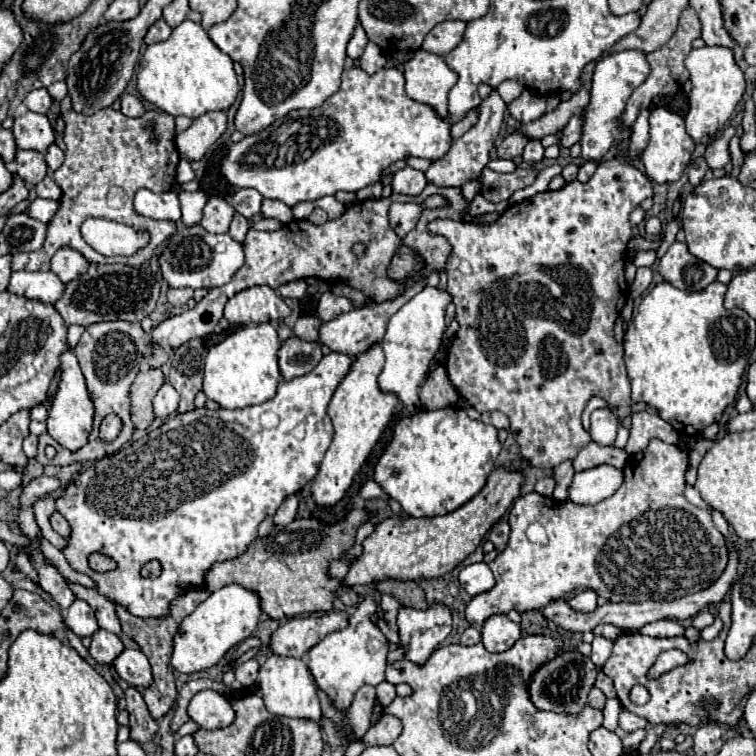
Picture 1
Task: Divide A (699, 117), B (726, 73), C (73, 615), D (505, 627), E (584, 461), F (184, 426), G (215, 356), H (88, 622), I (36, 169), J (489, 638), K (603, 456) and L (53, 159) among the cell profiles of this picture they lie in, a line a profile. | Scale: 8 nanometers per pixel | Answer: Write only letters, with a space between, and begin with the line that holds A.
A B
C H
D J
E K
F
G
I
L

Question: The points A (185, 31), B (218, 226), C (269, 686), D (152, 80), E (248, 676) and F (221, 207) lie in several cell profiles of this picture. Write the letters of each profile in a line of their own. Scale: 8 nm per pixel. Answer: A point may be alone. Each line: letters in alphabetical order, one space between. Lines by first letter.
A D
B F
C
E

